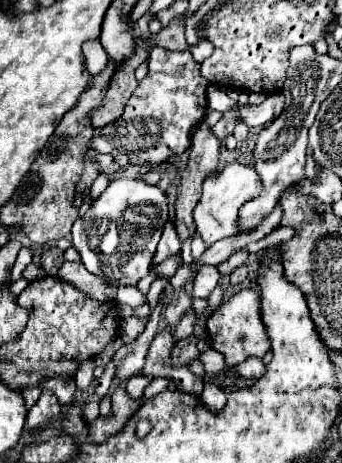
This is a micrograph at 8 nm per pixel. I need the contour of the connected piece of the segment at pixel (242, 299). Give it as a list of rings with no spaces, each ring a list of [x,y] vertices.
[[[242,289],[234,297],[230,297],[226,303],[222,303],[208,319],[206,329],[210,335],[210,347],[216,349],[226,357],[226,365],[234,367],[248,357],[258,357],[262,359],[270,351],[270,339],[264,331],[264,323],[260,319],[260,309],[258,309],[258,291],[254,289]]]

